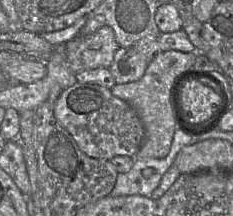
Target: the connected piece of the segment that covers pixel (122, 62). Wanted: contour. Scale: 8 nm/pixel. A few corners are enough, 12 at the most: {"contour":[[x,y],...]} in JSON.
{"contour":[[119,47],[109,70],[117,84],[141,79],[148,60]]}

